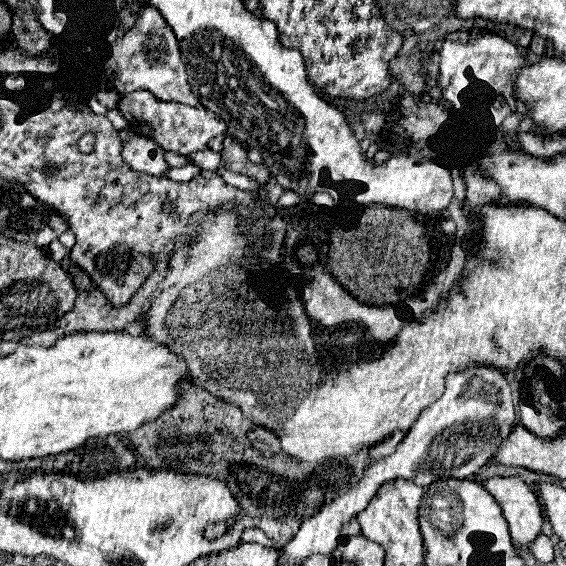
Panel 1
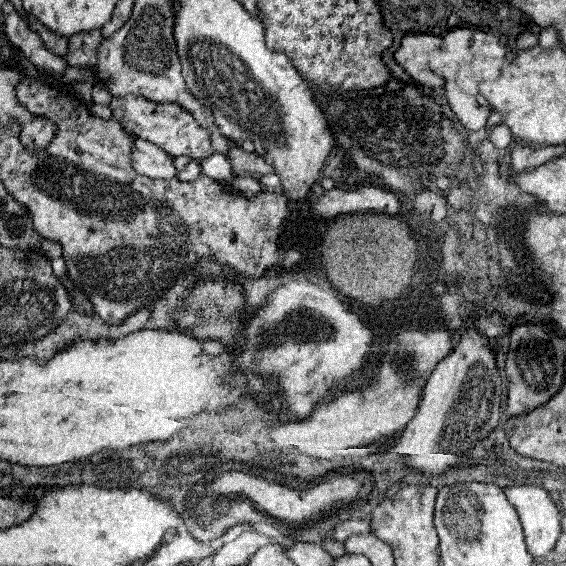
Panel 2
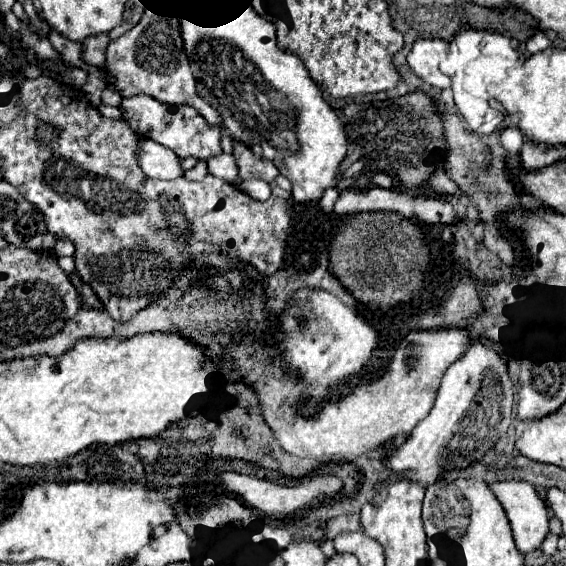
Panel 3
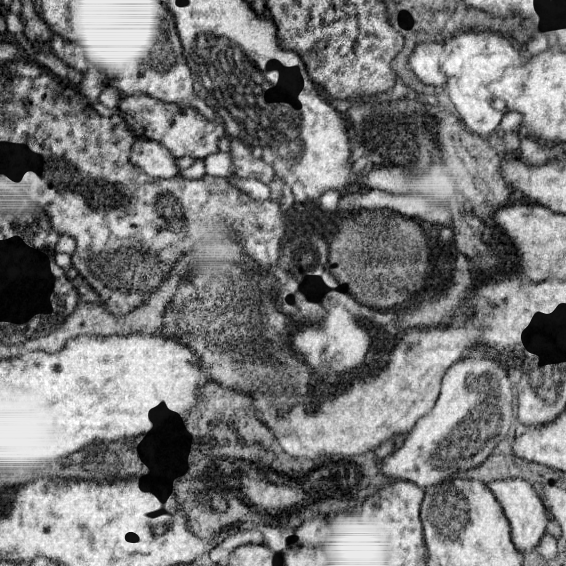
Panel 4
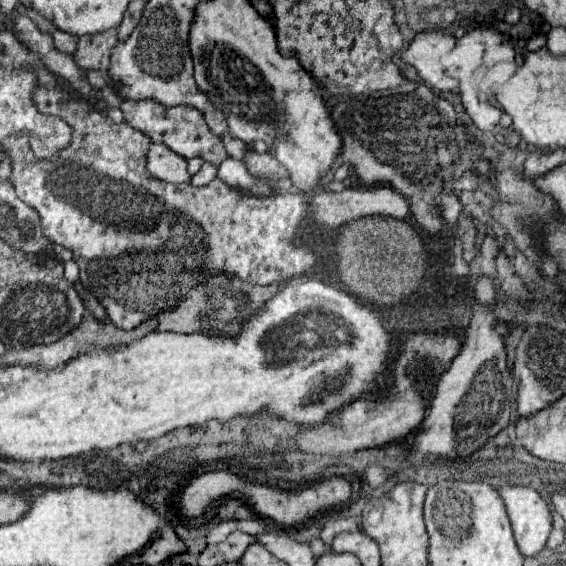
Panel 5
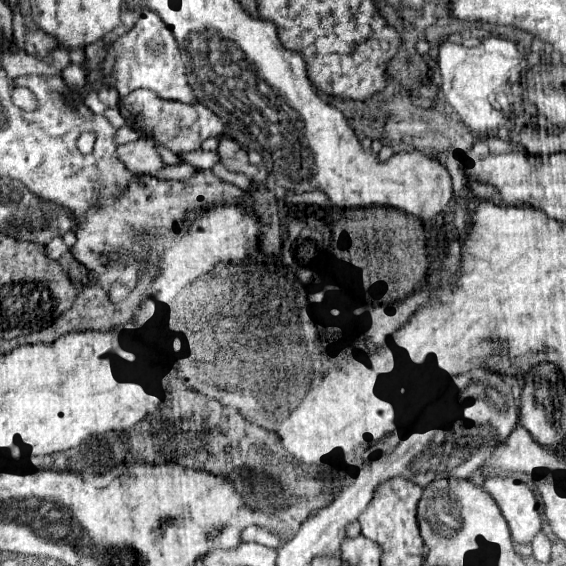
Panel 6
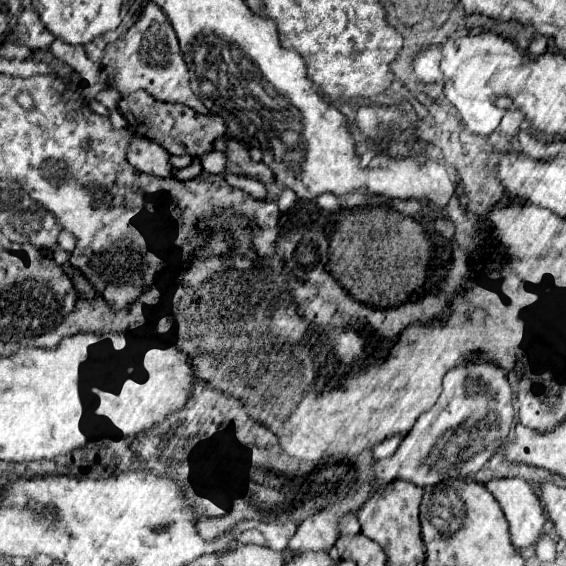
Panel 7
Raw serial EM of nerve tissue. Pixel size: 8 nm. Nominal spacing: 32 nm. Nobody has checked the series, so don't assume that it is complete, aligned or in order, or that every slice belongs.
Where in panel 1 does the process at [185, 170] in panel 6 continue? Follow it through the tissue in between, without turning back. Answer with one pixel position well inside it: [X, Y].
[189, 172]

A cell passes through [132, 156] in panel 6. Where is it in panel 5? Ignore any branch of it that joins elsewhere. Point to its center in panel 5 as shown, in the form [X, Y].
[161, 162]

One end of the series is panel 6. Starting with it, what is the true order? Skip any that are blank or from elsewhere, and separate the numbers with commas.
6, 1, 7, 4, 3, 2, 5

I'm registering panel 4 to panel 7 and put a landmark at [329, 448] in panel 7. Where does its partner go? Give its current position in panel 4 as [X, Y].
[329, 448]

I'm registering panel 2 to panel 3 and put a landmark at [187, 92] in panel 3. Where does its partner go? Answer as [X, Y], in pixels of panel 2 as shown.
[176, 90]

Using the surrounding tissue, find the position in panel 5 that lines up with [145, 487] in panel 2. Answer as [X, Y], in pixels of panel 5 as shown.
[134, 485]

